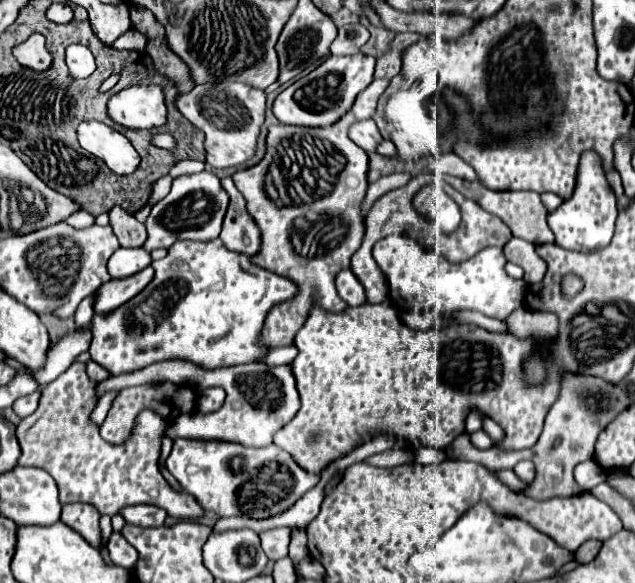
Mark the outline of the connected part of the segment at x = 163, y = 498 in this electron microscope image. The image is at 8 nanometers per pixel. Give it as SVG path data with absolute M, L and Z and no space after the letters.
M75 361L63 375L41 391L37 411L25 417L17 427L17 439L23 451L19 465L47 471L57 481L63 505L89 503L101 515L115 515L129 505L149 503L165 509L171 517L181 521L201 519L203 509L199 503L189 493L173 491L157 469L167 423L153 411L143 411L127 443L107 443L99 435L99 427L89 421L89 415L97 405L95 385L97 383L87 377L85 365Z

